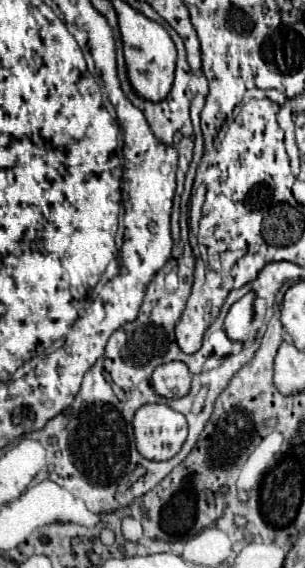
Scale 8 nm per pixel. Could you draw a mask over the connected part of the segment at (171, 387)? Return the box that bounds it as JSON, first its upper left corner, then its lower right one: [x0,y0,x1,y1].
[151,361,191,397]

